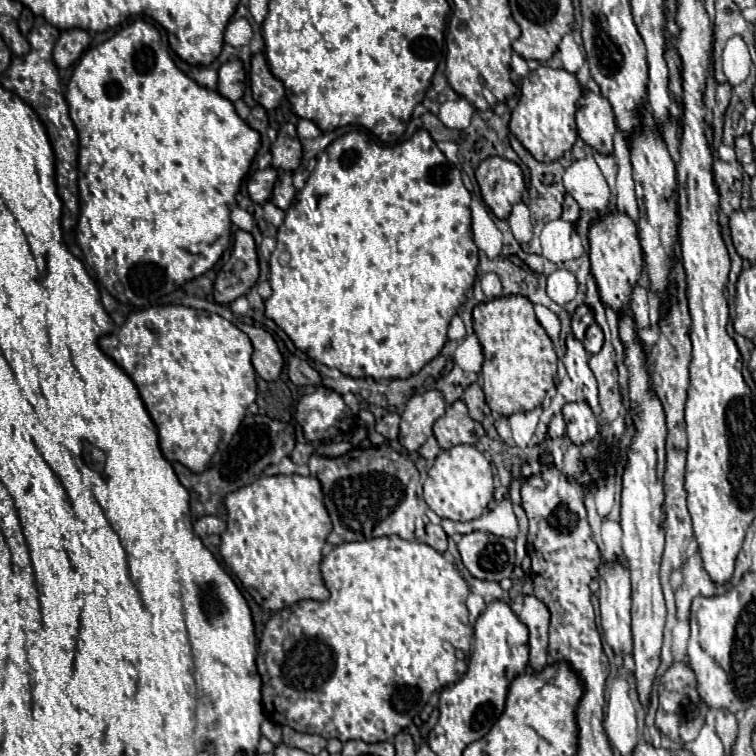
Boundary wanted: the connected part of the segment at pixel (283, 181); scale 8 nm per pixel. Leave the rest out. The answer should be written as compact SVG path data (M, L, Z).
M280 173L278 181L274 185L274 193L272 193L272 203L280 209L288 209L288 205L292 203L296 195L296 189L292 185L292 173Z

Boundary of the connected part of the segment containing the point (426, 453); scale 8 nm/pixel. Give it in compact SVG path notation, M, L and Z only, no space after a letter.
M430 437L422 447L420 447L420 455L424 457L424 459L428 459L428 461L432 461L432 459L436 459L436 455L438 455L438 451L440 451L440 445L438 445L438 441L434 439L434 437Z

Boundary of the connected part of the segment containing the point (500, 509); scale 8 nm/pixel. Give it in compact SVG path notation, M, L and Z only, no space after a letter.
M504 497L494 509L486 511L482 517L464 523L464 529L466 529L466 533L468 531L486 531L486 533L492 533L492 535L516 539L518 519L512 511L510 497Z

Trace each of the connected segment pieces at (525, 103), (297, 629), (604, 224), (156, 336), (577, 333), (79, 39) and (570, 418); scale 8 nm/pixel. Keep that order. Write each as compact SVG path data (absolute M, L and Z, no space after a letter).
M540 65L536 71L522 79L522 97L512 111L510 131L536 161L556 161L576 143L578 133L574 115L578 111L578 99L582 97L582 91L584 89L574 73L568 73L566 69L552 69L548 65Z
M396 535L392 537L376 537L365 539L360 543L342 543L336 545L324 559L322 559L322 577L326 587L330 589L330 597L326 601L302 601L296 605L290 605L270 617L262 631L262 639L258 643L258 655L256 655L256 667L262 677L262 703L266 717L276 725L288 725L300 733L318 733L324 739L340 739L342 743L360 739L366 743L378 743L388 741L398 731L406 729L412 719L424 709L428 703L428 697L450 683L456 683L468 669L468 657L470 657L470 643L473 638L473 625L469 621L468 609L466 609L466 597L470 593L468 583L460 577L458 569L448 563L436 549L432 549L426 543L418 541L404 541Z
M618 211L592 223L590 227L590 273L596 281L600 301L606 309L618 315L626 313L630 307L630 295L642 275L642 247L638 241L638 229L632 219L620 215Z
M158 305L132 311L118 331L98 339L98 347L130 377L138 367L138 391L156 423L164 457L186 465L194 473L202 473L214 453L228 447L244 419L244 413L256 399L256 371L250 361L252 343L234 323L216 313L184 305Z
M586 305L578 307L576 313L574 313L574 317L572 317L572 333L574 333L574 337L576 337L578 341L584 339L584 333L586 333L586 329L588 329L590 323L594 323L594 313L592 313L592 309L586 307Z
M68 29L62 31L56 47L54 47L54 63L58 67L70 67L74 61L82 57L82 53L90 45L88 31L82 29Z
M584 401L564 405L562 415L566 421L566 435L572 439L572 443L586 443L600 433L596 417L590 405Z

